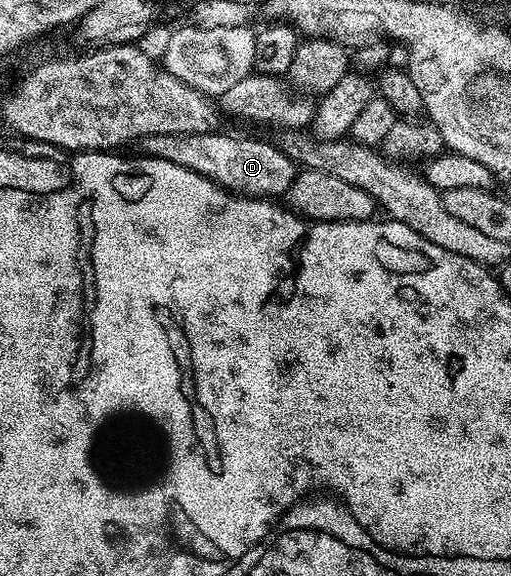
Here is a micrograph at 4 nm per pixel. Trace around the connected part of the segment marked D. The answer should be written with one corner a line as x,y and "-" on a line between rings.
218,130
205,133
189,133
188,135
150,135
141,141
146,154
152,159
173,161
173,165
181,165
185,169
193,169
193,173
201,173
201,177
212,179
218,187
223,187
240,197
276,197
286,194
289,185
297,174
297,164
274,142
266,143
263,139
242,139
239,135
219,135

